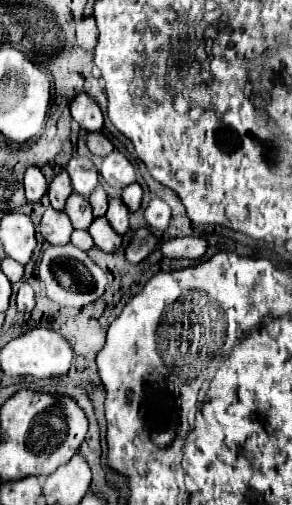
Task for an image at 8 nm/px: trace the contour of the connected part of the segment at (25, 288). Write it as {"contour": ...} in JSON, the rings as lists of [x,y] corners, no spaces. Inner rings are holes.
{"contour":[[[22,284],[18,294],[16,294],[16,304],[20,312],[30,312],[34,308],[34,290],[30,288],[30,284]]]}

